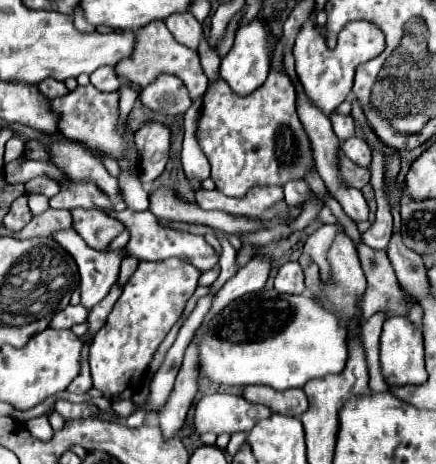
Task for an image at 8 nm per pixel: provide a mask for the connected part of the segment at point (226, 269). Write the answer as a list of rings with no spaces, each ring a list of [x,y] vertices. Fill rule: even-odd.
[[[219,233],[219,235],[217,235],[217,239],[221,241],[221,247],[223,247],[223,253],[221,253],[221,259],[219,259],[221,273],[219,273],[219,277],[215,279],[215,283],[209,287],[209,295],[217,293],[217,291],[219,291],[219,287],[221,287],[221,285],[225,285],[225,283],[227,283],[227,281],[229,281],[229,279],[239,271],[237,261],[235,261],[237,251],[233,249],[233,245],[225,239],[225,235],[223,235],[223,233]]]

